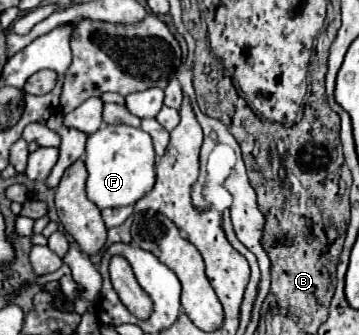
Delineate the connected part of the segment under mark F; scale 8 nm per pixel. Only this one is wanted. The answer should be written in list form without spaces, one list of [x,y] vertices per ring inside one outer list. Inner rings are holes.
[[[103,125],[99,131],[89,135],[89,139],[87,139],[87,153],[85,153],[85,165],[87,165],[87,171],[89,171],[89,177],[87,177],[87,197],[99,209],[133,205],[155,183],[155,151],[153,151],[153,143],[151,143],[151,137],[143,129],[137,129],[137,127]]]

